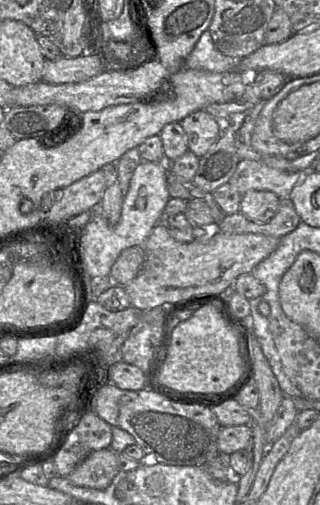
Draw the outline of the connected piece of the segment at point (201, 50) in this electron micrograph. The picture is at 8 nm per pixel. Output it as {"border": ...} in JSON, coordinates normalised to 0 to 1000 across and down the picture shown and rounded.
{"border":[[[653,55],[634,63],[603,101],[584,113],[578,135],[666,145],[744,141],[750,119],[697,109],[669,89]]]}

